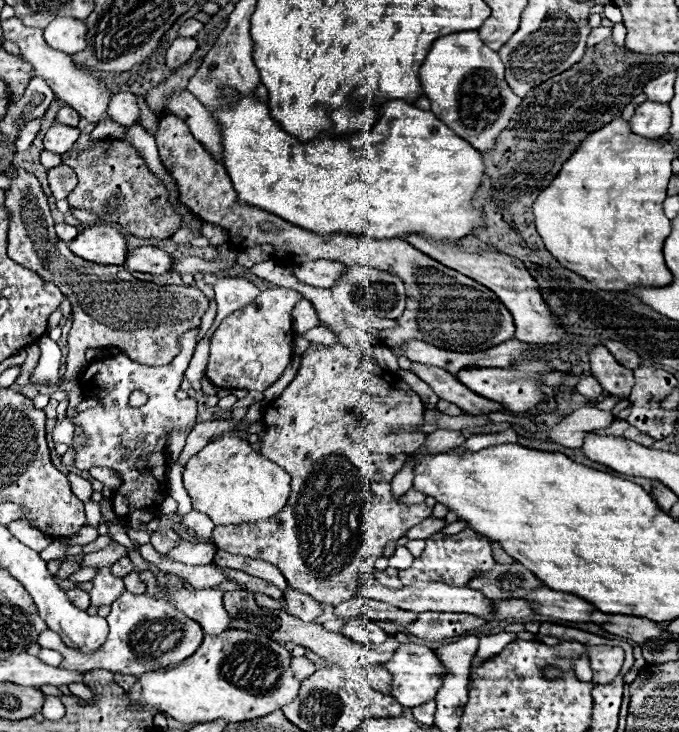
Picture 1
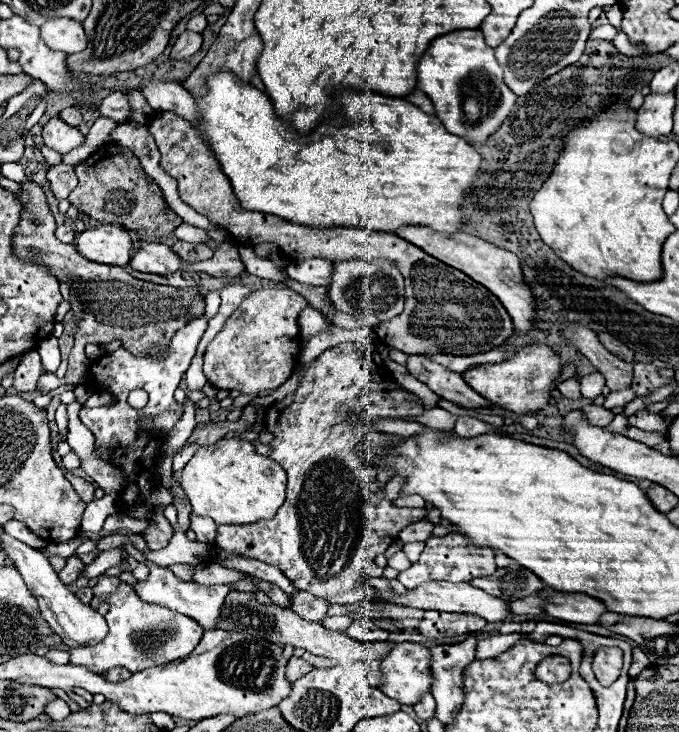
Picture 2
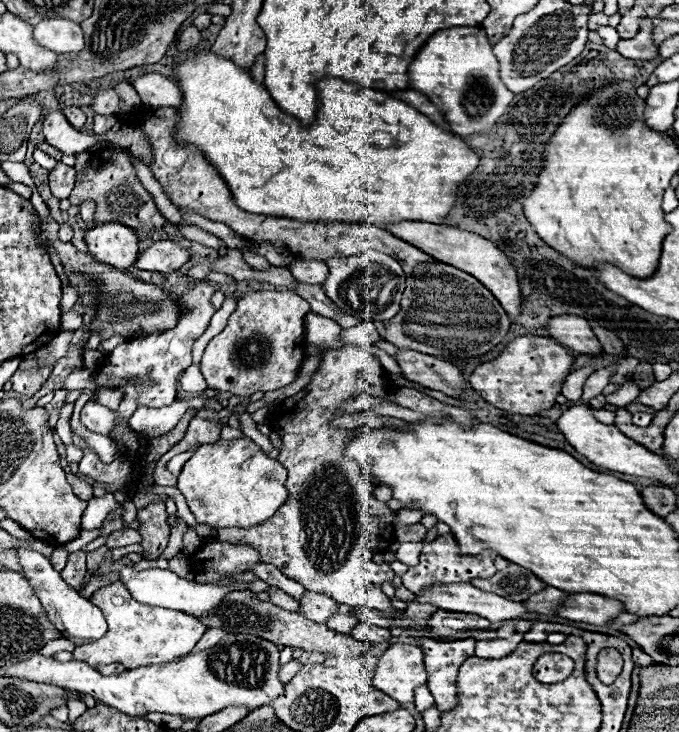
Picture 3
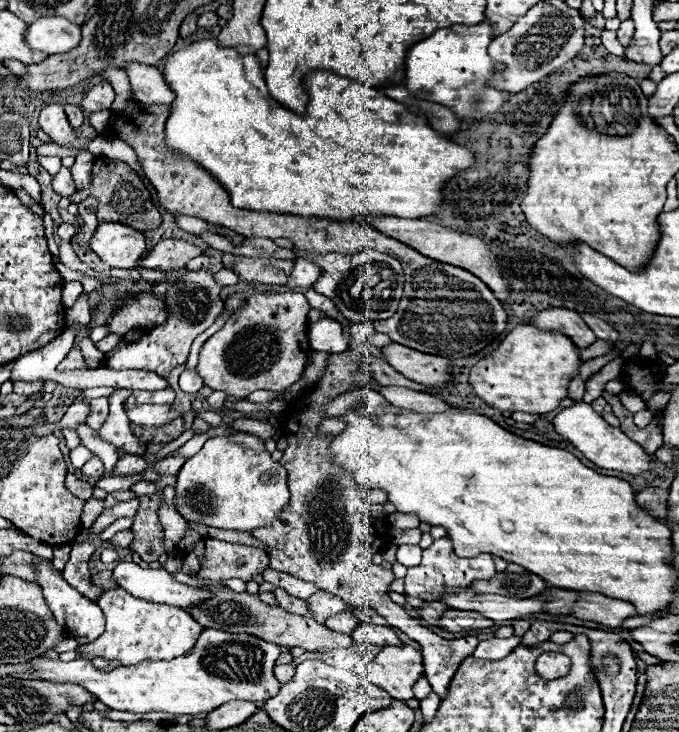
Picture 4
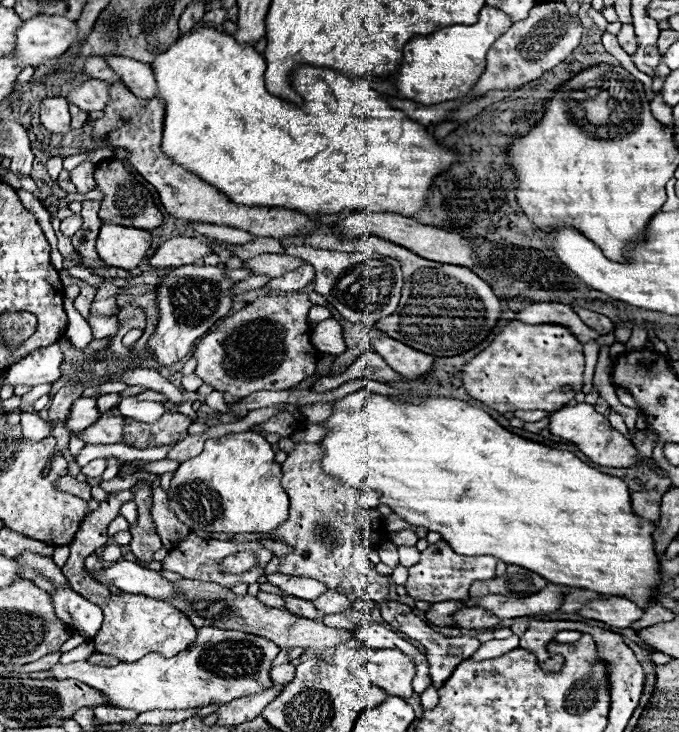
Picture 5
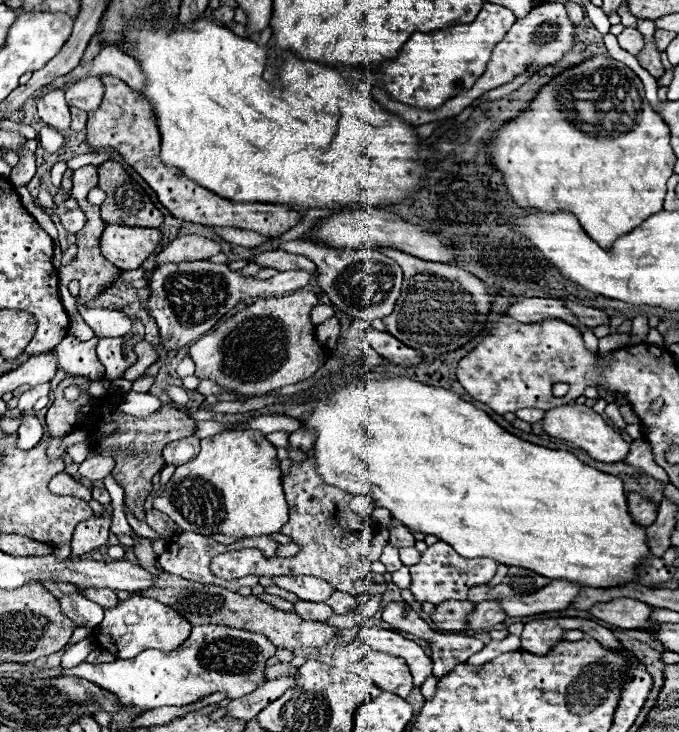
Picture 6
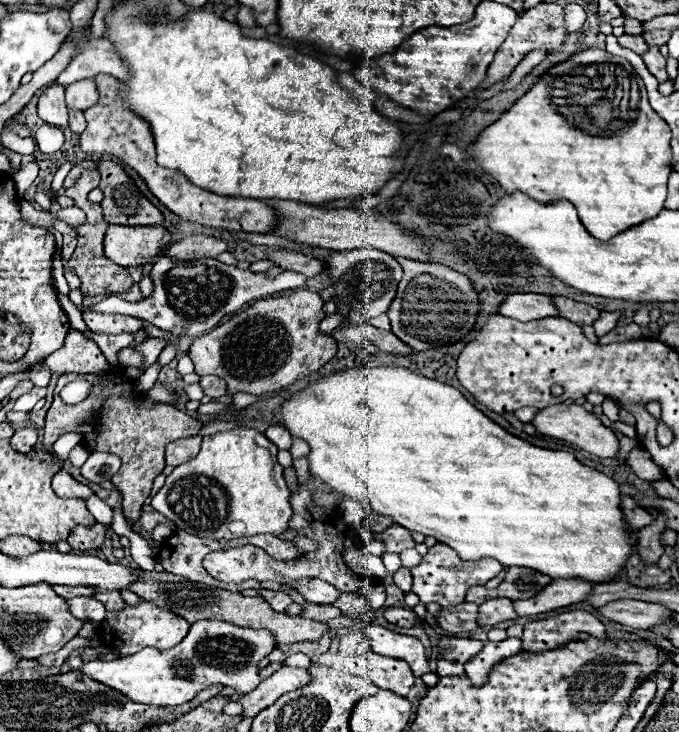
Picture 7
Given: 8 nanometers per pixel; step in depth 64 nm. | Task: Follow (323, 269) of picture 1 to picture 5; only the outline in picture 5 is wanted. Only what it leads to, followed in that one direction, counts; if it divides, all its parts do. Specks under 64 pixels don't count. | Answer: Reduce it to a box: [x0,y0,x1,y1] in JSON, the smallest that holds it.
[264,264,314,292]

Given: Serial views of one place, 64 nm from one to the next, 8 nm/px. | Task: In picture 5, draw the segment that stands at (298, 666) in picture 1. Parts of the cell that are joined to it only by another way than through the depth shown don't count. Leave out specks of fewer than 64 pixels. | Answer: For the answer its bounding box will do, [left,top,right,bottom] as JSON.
[270,664,294,682]

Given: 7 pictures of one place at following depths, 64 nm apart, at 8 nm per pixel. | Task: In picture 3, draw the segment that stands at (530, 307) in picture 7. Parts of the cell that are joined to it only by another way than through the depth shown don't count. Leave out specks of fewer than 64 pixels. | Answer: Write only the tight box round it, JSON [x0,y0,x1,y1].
[546,316,602,354]

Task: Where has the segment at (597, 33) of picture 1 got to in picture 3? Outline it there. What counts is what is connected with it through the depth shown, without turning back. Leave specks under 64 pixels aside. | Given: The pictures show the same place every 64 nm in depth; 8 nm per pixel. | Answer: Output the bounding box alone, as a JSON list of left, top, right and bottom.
[598,26,620,50]

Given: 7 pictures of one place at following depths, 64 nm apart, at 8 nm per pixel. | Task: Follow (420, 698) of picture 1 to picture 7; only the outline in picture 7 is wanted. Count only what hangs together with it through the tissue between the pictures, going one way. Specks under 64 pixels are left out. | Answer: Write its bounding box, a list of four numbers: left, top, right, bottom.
[354,650,414,696]

